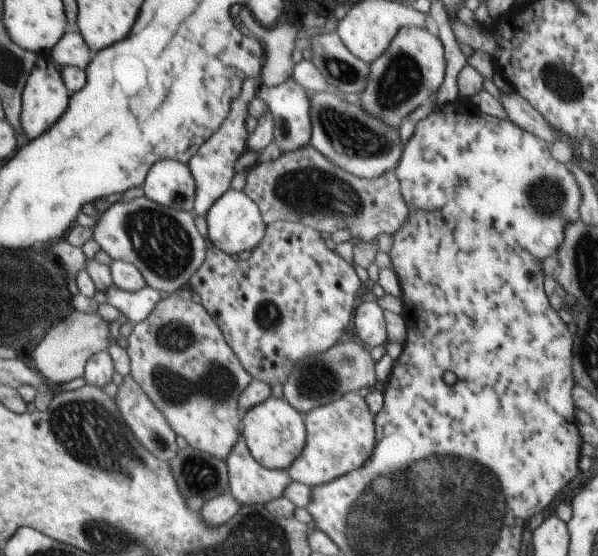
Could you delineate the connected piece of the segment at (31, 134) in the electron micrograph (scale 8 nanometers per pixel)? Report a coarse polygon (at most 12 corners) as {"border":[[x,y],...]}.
{"border":[[51,60],[37,61],[21,96],[28,141],[68,110],[68,89]]}

